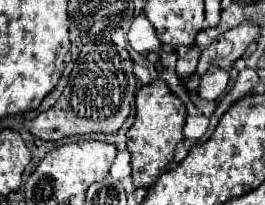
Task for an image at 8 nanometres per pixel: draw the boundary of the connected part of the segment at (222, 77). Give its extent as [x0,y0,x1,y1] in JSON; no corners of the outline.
[198,67,230,101]

